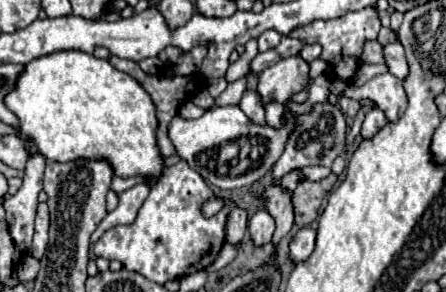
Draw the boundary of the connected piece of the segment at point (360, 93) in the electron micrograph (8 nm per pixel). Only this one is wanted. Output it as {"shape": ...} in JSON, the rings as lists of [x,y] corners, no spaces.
{"shape":[[[392,73],[378,75],[370,79],[368,83],[364,83],[362,87],[346,87],[344,95],[356,101],[360,99],[374,101],[376,107],[380,107],[386,119],[392,123],[396,123],[404,115],[404,109],[408,105],[402,81],[396,79]]]}

